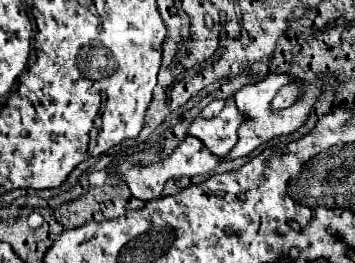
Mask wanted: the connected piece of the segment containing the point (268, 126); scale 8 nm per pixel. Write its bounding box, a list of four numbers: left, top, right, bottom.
[226,74,324,160]

